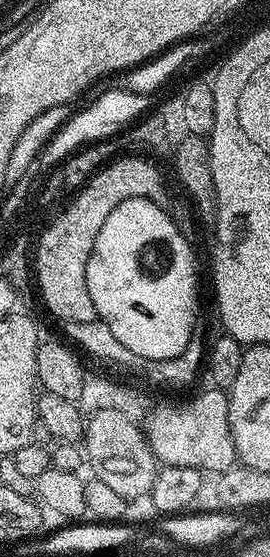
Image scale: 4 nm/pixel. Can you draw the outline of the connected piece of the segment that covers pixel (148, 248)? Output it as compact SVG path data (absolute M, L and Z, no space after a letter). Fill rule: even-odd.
M147 198L124 200L119 206L112 208L108 220L104 220L104 228L100 228L100 236L96 236L94 255L88 260L88 272L86 273L88 296L92 296L92 304L96 304L98 318L104 324L108 324L108 328L112 328L112 336L116 336L116 340L120 340L120 344L124 344L124 348L131 350L138 358L148 360L168 360L185 352L190 339L194 337L194 323L200 318L200 314L198 314L198 270L194 267L194 250L190 247L189 240L178 231L177 224L162 209L163 207L159 203Z

